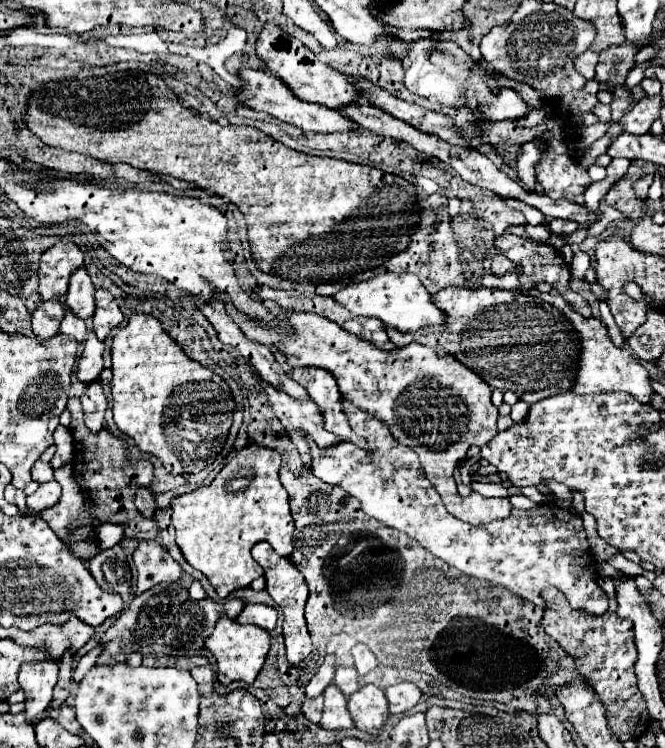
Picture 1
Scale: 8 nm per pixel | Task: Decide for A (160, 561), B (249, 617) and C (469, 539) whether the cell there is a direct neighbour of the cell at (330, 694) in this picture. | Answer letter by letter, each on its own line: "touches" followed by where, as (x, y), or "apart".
A: apart
B: apart
C: apart

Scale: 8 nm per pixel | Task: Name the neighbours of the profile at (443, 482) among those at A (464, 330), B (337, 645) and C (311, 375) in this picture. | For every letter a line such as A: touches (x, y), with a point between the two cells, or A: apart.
A: touches (470, 369)
B: apart
C: touches (323, 369)

